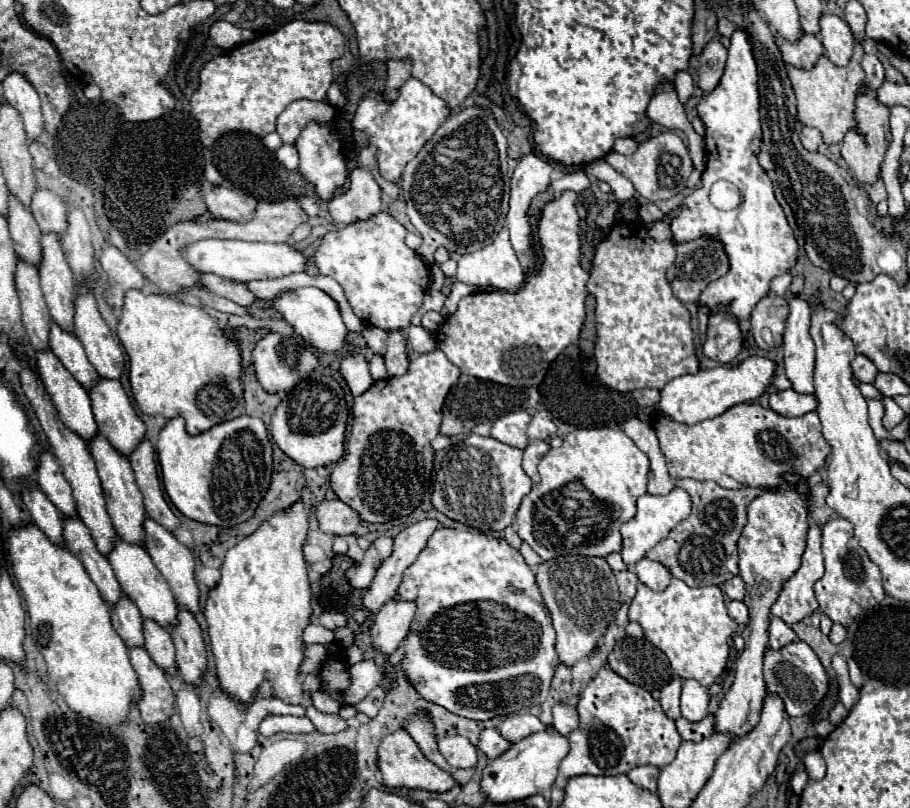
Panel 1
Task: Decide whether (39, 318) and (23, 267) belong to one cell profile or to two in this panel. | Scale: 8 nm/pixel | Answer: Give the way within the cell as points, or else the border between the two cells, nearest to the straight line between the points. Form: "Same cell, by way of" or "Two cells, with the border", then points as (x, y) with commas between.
Same cell, by way of (34, 294)

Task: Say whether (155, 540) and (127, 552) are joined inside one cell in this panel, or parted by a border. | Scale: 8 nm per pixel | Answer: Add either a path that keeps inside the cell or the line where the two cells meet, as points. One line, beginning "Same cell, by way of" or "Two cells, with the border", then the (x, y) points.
Two cells, with the border (142, 544), (147, 553), (149, 553), (153, 563), (155, 563), (155, 567), (161, 571), (161, 575), (169, 583), (178, 608)

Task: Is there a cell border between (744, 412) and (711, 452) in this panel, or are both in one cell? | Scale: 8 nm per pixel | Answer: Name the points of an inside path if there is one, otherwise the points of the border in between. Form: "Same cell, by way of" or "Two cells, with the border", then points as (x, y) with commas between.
Same cell, by way of (728, 434)

